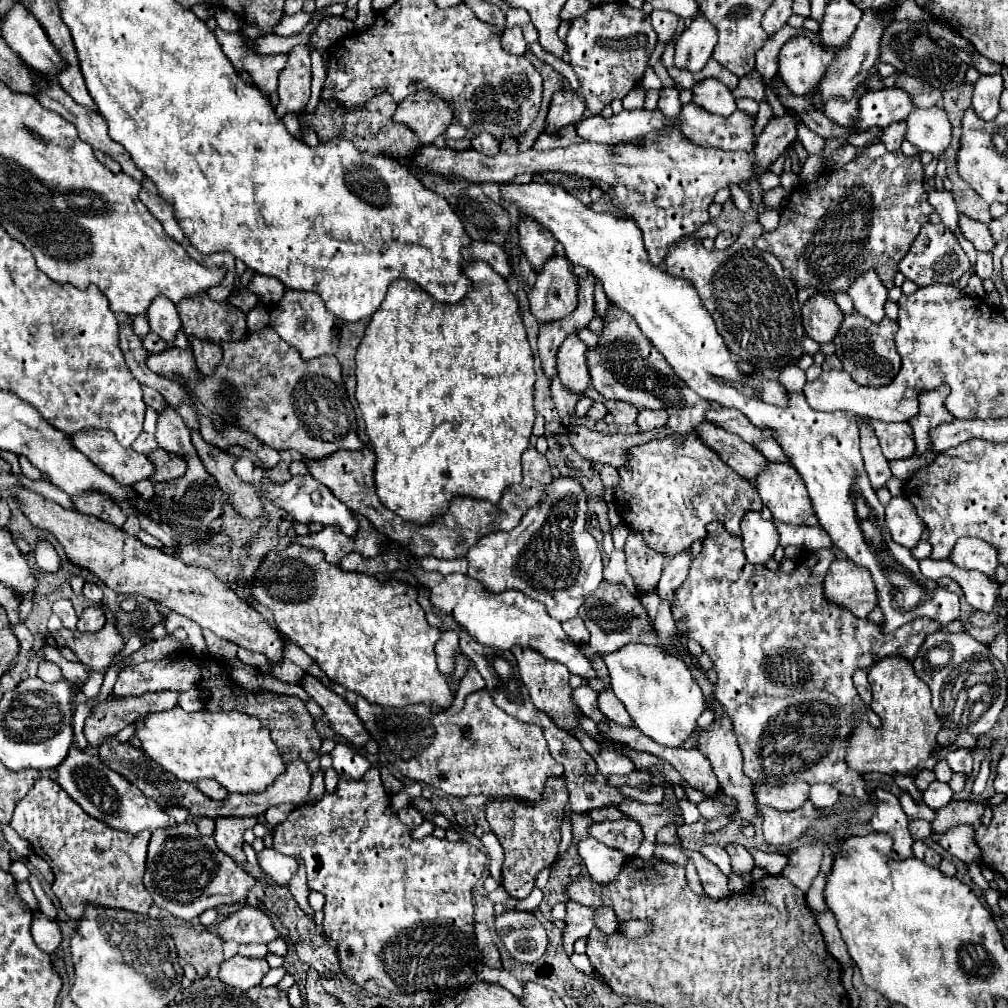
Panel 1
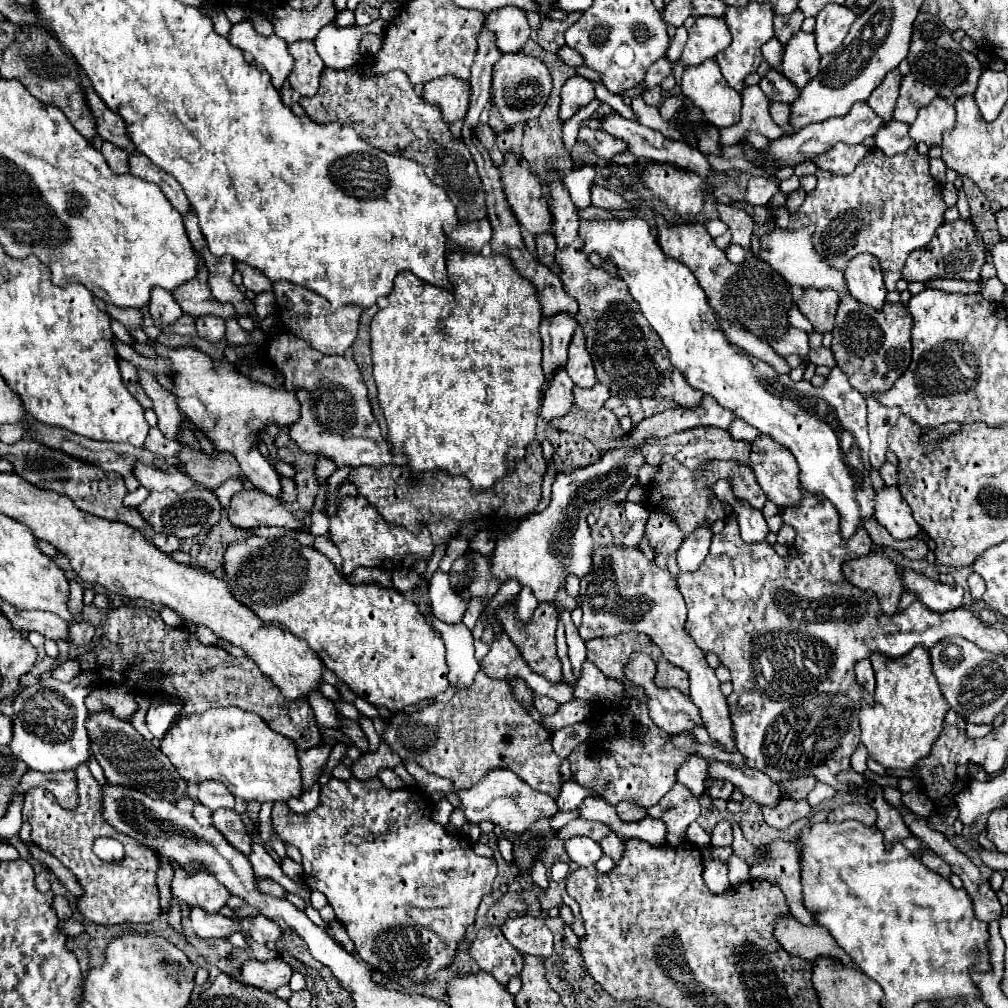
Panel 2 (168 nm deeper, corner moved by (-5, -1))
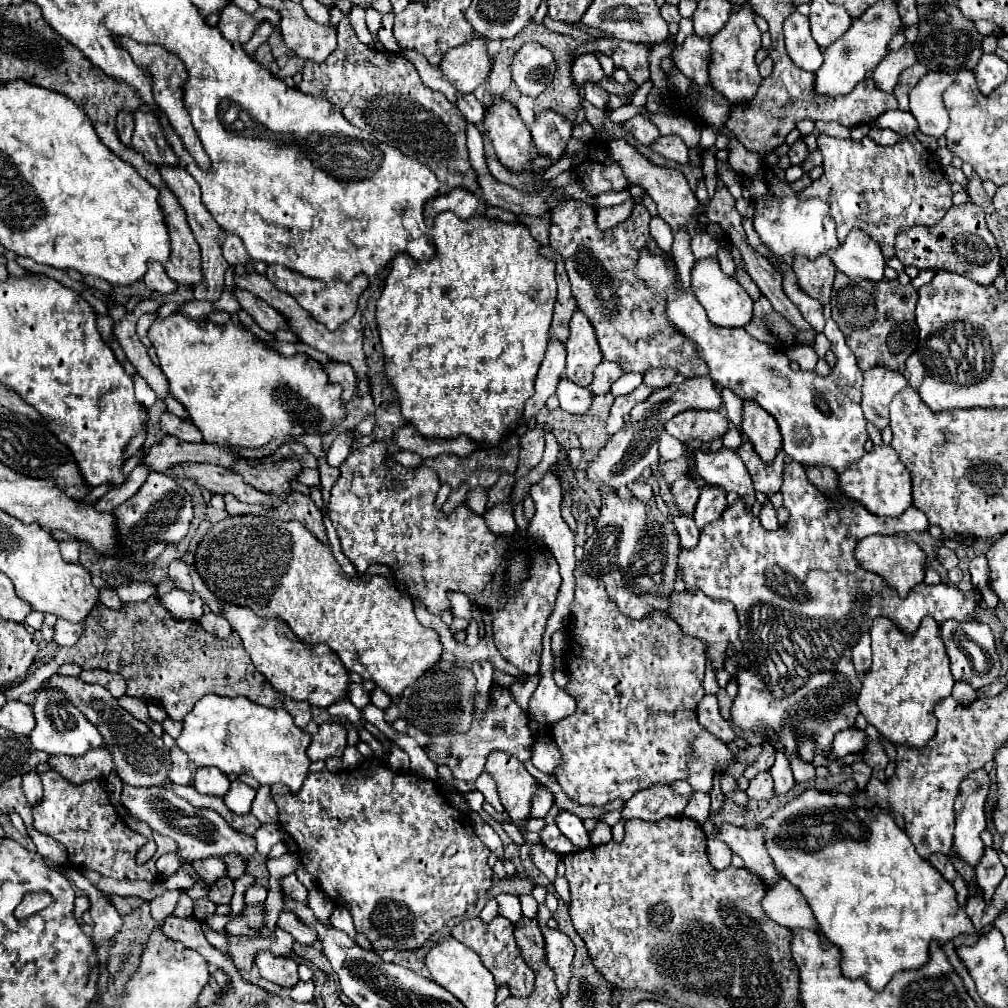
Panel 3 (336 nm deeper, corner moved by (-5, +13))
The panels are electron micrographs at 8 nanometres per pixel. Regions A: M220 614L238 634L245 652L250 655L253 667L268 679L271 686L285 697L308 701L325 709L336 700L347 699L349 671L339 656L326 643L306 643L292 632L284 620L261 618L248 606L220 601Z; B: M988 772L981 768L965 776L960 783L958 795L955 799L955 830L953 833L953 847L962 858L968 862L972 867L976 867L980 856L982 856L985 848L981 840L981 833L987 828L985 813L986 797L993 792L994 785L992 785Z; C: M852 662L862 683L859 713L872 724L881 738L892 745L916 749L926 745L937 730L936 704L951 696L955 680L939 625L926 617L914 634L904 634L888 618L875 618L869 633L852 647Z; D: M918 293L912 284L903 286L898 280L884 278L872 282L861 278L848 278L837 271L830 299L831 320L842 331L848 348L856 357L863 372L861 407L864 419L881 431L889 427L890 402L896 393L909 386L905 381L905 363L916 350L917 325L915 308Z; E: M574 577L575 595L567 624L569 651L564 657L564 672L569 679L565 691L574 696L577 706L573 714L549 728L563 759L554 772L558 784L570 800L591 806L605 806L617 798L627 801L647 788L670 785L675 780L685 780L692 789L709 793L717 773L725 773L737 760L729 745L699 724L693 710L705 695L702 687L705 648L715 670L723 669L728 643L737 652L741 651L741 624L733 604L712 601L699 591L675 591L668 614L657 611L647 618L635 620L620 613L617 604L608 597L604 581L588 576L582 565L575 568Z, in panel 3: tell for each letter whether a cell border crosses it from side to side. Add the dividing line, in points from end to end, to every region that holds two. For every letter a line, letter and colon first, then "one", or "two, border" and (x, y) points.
A: one
B: one
C: two, border (869, 633), (870, 667), (865, 673), (859, 675)
D: two, border (863, 372), (875, 365), (879, 365), (882, 368), (902, 373)
E: two, border (667, 614), (686, 634), (694, 635), (706, 647)

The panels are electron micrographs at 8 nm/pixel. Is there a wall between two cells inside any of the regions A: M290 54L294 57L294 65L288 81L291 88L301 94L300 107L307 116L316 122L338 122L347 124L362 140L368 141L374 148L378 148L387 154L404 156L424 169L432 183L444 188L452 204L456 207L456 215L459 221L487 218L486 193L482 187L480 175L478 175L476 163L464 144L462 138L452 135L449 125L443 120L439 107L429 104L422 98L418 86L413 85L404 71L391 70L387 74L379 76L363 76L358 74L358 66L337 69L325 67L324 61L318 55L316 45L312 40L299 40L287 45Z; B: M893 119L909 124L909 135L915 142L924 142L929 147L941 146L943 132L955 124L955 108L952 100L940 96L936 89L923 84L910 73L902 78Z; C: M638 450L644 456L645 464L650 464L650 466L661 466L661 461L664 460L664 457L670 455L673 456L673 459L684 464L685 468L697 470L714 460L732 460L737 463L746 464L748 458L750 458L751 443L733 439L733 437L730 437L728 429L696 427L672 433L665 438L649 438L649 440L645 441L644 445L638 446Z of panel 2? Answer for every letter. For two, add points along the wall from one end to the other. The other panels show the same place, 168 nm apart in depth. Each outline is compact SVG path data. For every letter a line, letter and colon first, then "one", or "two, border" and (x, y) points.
A: two, border (325, 67), (321, 71), (315, 93), (302, 97)
B: two, border (938, 94), (917, 112), (910, 125)
C: one

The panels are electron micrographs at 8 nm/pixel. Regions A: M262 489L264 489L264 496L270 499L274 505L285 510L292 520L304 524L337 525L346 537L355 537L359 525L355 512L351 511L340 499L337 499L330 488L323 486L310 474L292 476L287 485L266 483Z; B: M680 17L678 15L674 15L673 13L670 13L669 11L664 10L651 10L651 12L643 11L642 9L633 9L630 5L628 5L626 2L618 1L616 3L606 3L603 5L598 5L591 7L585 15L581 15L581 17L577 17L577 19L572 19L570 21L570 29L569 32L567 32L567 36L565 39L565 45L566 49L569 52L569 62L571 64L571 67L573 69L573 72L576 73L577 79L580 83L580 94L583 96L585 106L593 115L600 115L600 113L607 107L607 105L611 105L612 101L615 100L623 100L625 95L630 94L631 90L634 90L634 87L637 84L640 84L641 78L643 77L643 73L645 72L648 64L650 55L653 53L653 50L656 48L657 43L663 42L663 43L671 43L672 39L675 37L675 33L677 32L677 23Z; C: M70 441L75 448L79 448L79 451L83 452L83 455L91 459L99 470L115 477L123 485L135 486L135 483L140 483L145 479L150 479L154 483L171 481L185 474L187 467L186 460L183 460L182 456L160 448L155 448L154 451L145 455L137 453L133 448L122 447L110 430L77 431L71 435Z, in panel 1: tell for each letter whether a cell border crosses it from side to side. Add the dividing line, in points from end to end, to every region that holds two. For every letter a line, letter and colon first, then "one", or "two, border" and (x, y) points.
A: one
B: two, border (649, 13), (651, 25), (658, 41)
C: two, border (146, 455), (153, 465), (153, 472), (150, 478)

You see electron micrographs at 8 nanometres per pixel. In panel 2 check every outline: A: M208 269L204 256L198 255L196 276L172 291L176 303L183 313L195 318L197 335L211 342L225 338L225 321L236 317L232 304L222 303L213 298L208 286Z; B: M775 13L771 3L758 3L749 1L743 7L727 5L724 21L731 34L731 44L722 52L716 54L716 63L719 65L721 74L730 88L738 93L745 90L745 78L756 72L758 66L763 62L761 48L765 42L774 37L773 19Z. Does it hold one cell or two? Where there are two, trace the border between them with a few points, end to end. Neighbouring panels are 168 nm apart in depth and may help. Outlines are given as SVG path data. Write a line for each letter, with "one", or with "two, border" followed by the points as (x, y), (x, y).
A: two, border (195, 319), (199, 315), (210, 314), (217, 315), (225, 320)
B: one

